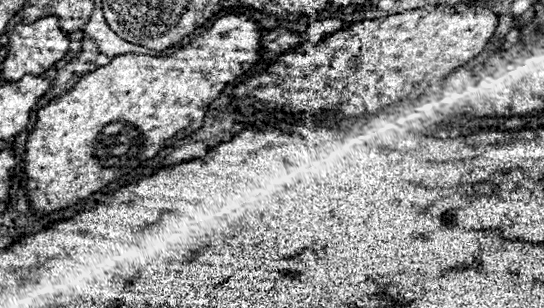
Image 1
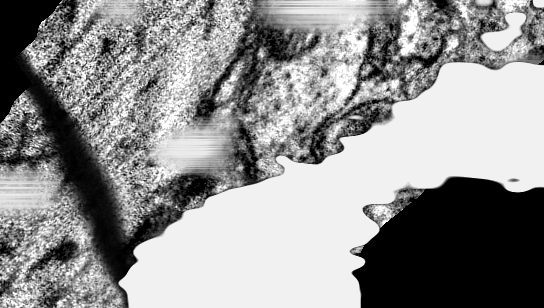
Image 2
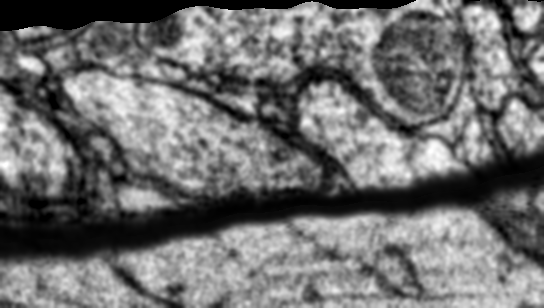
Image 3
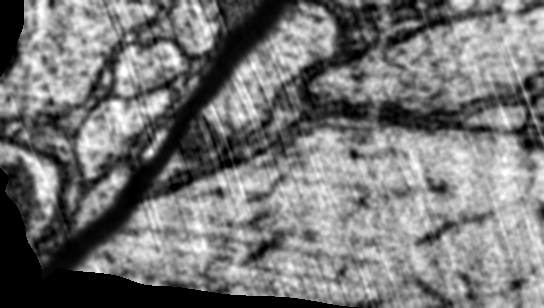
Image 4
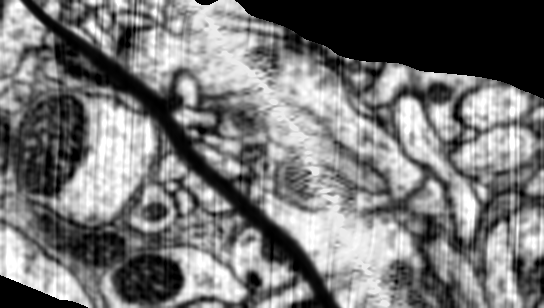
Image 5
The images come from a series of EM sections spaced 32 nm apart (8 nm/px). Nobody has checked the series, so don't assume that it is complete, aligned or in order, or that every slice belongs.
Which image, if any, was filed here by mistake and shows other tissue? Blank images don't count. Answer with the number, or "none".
5

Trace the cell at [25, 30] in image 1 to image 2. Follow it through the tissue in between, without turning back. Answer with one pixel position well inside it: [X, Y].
[423, 24]

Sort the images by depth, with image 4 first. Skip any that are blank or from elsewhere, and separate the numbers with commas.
4, 3, 1, 2

